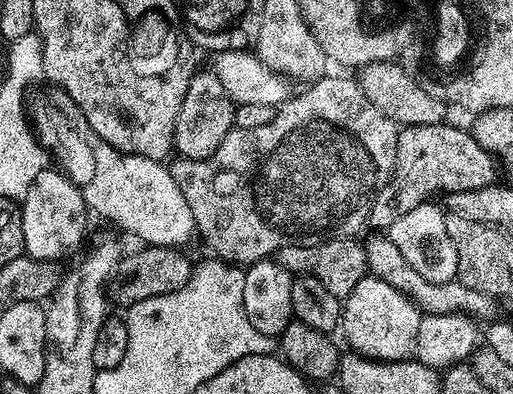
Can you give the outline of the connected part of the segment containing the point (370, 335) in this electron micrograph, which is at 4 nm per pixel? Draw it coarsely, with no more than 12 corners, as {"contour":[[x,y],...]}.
{"contour":[[368,273],[343,300],[355,354],[382,363],[412,355],[421,314]]}

